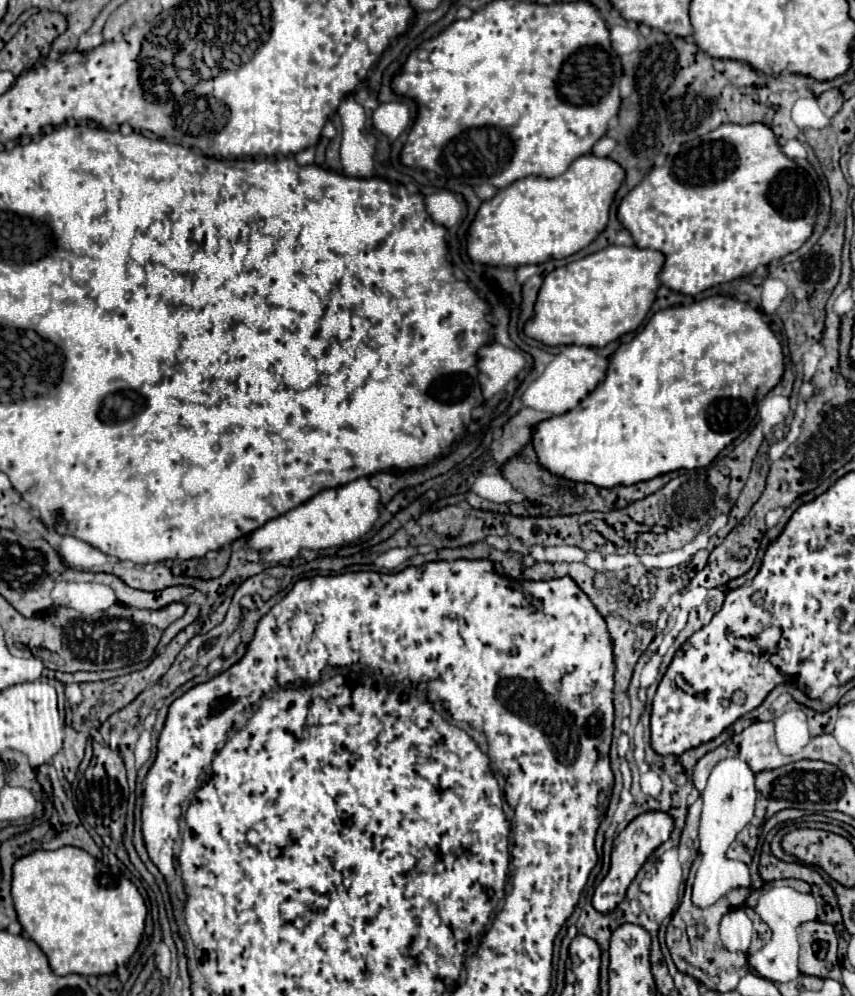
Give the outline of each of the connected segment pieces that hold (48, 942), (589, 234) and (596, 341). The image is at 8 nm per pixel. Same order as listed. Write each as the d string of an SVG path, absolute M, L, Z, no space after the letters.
M64 846L56 852L40 850L20 858L12 868L12 898L24 932L44 950L50 968L58 976L114 974L120 964L130 960L144 936L148 908L138 888L126 876L110 874L100 860L74 846Z
M584 154L558 178L526 176L516 180L492 200L482 202L468 230L468 256L472 262L494 266L542 264L572 256L606 230L610 206L624 178L624 168L612 158Z
M608 246L582 260L556 268L544 278L544 284L540 288L540 294L534 306L536 316L530 324L524 326L524 332L530 338L540 340L548 346L580 344L580 346L590 346L590 348L604 348L608 342L634 332L642 324L650 306L656 300L656 292L660 288L658 274L664 262L666 258L658 250L642 250L638 246Z

